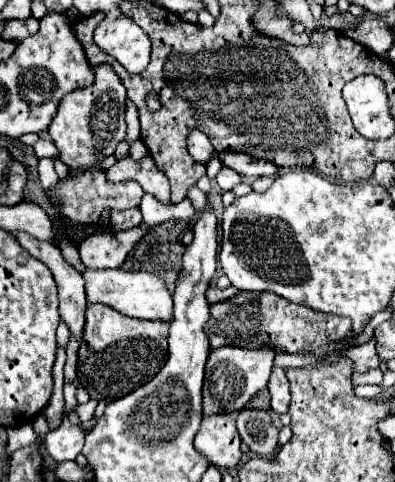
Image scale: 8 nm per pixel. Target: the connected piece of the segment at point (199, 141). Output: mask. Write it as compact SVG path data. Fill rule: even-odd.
M191 130L189 136L187 136L187 148L189 148L189 154L201 162L201 164L207 164L211 160L211 152L213 152L213 146L207 138L207 134L203 134L201 130Z

